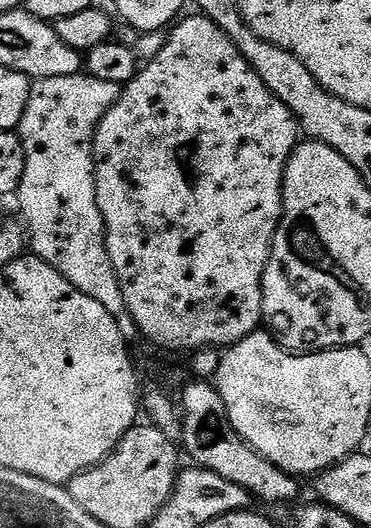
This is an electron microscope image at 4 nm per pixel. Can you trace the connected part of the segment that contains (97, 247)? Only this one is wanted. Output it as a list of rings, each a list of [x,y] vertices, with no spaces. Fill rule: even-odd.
[[[83,72],[73,76],[40,78],[32,85],[29,104],[25,104],[25,114],[17,127],[26,153],[25,172],[17,191],[17,199],[29,230],[32,253],[61,272],[79,292],[101,304],[115,319],[124,342],[134,346],[140,342],[142,334],[125,304],[124,293],[121,292],[112,261],[109,260],[104,220],[97,204],[95,178],[95,129],[107,115],[107,110],[113,108],[120,93],[121,87],[117,84],[97,80]]]

